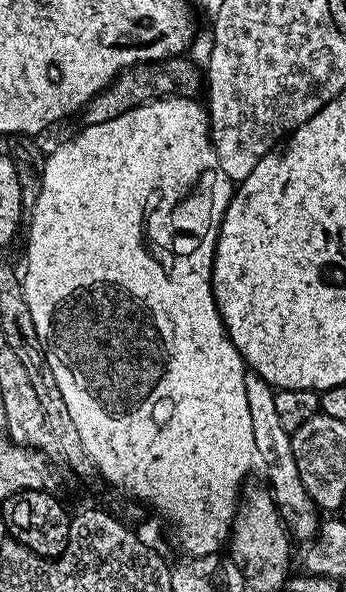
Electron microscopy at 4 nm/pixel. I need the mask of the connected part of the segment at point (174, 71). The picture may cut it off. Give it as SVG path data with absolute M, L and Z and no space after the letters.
M188 55L168 56L166 60L152 60L146 64L132 64L124 68L118 76L83 109L84 123L102 124L111 118L119 118L119 114L127 114L127 110L149 104L153 100L163 100L170 96L196 97L197 91L202 91L203 78L193 69Z

